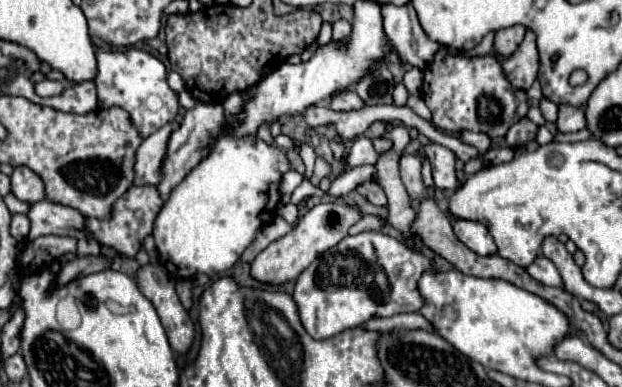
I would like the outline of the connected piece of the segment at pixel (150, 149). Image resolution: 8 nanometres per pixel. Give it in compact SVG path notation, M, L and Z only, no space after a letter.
M174 123L164 125L156 133L152 133L148 139L142 141L142 145L136 151L136 163L134 163L134 185L156 185L162 179L160 163L166 153L166 143L170 133L176 129Z

